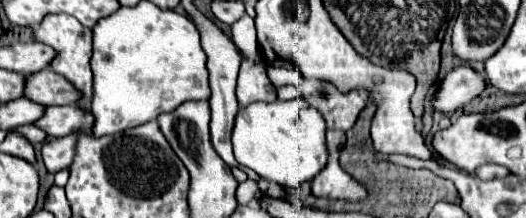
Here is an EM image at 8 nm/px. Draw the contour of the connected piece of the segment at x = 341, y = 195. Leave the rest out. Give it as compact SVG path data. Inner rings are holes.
M328 159L326 167L312 181L312 195L332 201L364 201L368 197L366 187L352 179L336 159Z

